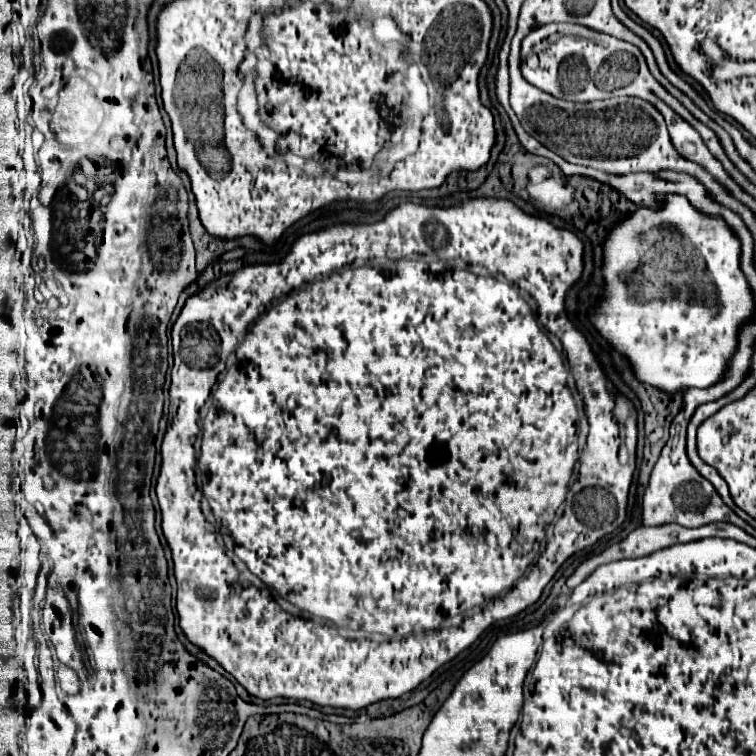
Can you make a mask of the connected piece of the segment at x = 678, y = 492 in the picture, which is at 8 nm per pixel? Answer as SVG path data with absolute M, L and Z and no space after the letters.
M735 355L735 359L731 361L729 367L729 377L717 385L713 385L711 389L689 389L683 395L683 407L679 411L679 415L673 419L671 423L671 437L667 441L667 445L661 451L661 457L657 459L653 471L651 471L651 479L649 479L649 487L645 489L643 495L643 525L663 525L663 523L679 523L683 527L701 527L713 521L729 521L733 525L739 525L743 529L747 529L747 523L741 521L719 497L719 493L715 493L715 487L699 475L699 471L691 465L691 461L687 461L687 451L685 451L685 431L687 431L687 421L691 419L691 413L695 413L695 409L707 401L717 401L719 397L731 393L733 389L737 389L737 385L731 381L731 375L735 371L735 367L739 365L739 355Z

